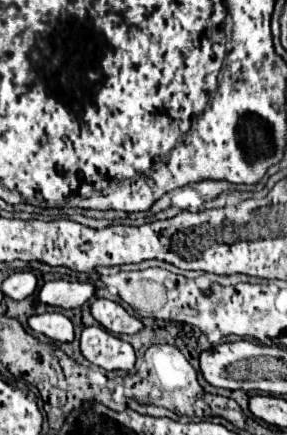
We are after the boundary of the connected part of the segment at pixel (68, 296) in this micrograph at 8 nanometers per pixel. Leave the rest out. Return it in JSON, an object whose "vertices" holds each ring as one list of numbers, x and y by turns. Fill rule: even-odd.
{"vertices":[[53,280,43,284,39,292,39,300,49,306,57,308,79,308,87,300,95,296,95,286,89,282,67,282,67,280]]}

